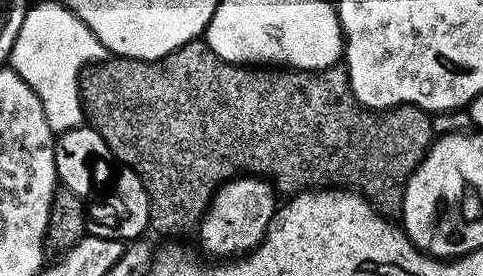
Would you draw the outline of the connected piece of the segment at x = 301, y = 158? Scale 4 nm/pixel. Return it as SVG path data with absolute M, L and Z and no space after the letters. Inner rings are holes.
M194 40L175 48L167 56L156 60L139 60L138 58L123 58L120 56L106 57L102 66L89 66L80 71L77 80L77 90L81 94L81 108L83 118L88 125L93 127L107 144L109 154L117 157L124 169L134 170L149 193L150 223L152 229L157 229L161 234L185 234L188 230L196 231L213 198L213 194L222 182L236 178L242 172L253 176L264 176L272 182L274 191L281 196L292 196L308 192L314 188L348 188L359 192L366 202L372 204L380 213L386 216L397 216L401 213L405 184L412 176L417 165L425 159L425 153L435 141L433 131L433 118L418 106L392 106L390 110L366 110L357 103L357 97L349 87L349 71L344 65L328 66L324 72L311 70L295 70L292 68L254 68L249 64L228 62L215 52L211 52L209 45L203 40ZM355 126L361 134L361 142L347 142L339 140L341 136L355 136Z

